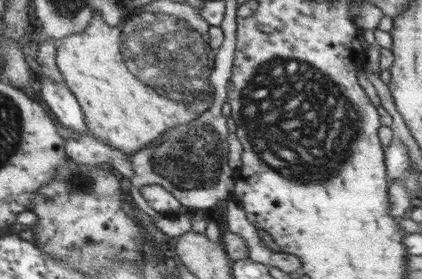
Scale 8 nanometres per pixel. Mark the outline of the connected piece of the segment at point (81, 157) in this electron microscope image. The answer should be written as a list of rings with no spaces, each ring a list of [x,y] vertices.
[[[90,130],[82,133],[63,133],[67,157],[78,164],[88,166],[114,166],[120,173],[131,179],[133,169],[128,156],[108,142],[96,137]]]

